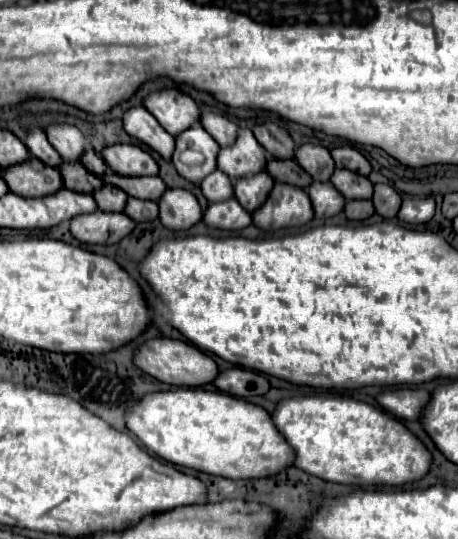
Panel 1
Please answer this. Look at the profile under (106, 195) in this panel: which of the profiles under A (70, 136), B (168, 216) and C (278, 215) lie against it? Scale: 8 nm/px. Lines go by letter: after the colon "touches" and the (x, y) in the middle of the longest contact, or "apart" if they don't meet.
A: apart
B: apart
C: apart

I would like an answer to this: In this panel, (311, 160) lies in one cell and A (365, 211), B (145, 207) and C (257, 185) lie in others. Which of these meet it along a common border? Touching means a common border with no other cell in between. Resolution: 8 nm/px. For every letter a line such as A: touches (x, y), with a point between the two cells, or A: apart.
A: apart
B: apart
C: apart

